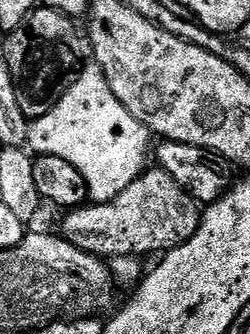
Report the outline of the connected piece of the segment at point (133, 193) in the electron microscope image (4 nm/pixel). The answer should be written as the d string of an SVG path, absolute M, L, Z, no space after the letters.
M160 168L146 169L119 196L110 202L86 204L73 208L61 222L60 233L83 252L102 260L131 258L141 254L164 255L179 248L201 227L202 207L167 172Z

